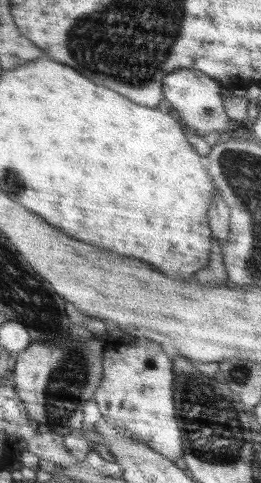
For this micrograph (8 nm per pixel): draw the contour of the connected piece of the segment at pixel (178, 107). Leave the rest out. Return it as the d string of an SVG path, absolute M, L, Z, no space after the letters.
M179 69L179 71L169 73L163 79L162 95L166 103L171 103L181 123L187 125L188 129L195 131L197 135L205 136L211 131L233 129L234 122L225 113L220 88L217 82L201 71Z

